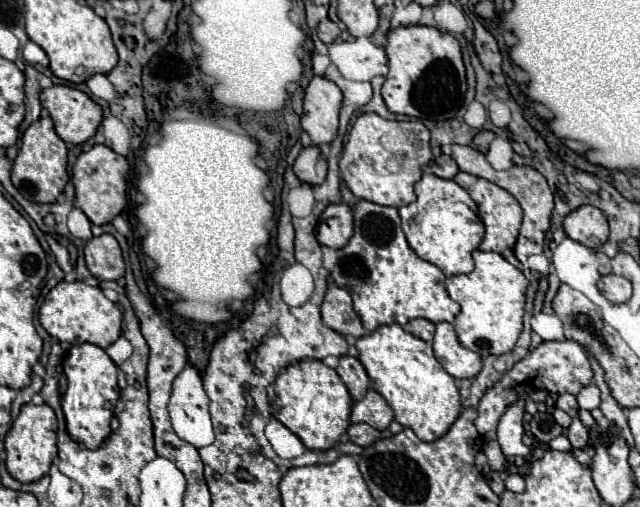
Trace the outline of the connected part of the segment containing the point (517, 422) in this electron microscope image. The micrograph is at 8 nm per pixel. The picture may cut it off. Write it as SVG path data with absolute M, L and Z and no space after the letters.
M517 399L515 403L511 403L507 407L507 411L503 413L499 427L497 427L497 441L505 453L507 459L521 455L527 457L531 453L531 449L527 445L523 445L521 437L523 437L523 413L525 413L525 399Z

